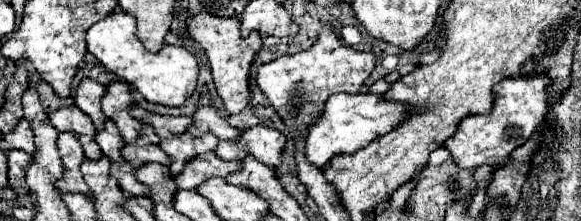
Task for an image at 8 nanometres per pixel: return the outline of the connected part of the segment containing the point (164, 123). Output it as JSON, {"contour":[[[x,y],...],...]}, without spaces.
{"contour":[[[149,113],[145,117],[145,123],[151,125],[161,139],[173,139],[173,137],[185,133],[187,127],[191,125],[191,121],[193,121],[191,117],[161,117],[161,115],[153,115],[153,113]]]}

